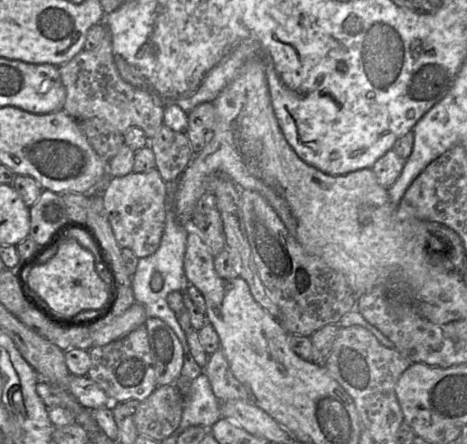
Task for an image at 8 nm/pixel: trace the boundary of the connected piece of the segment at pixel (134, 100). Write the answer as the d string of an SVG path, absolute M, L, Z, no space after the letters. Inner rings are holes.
M107 29L95 49L83 49L69 62L59 66L59 73L66 89L63 110L77 120L98 118L121 134L129 128L139 127L149 140L164 124L164 106L148 92L120 76L114 61L112 37Z

